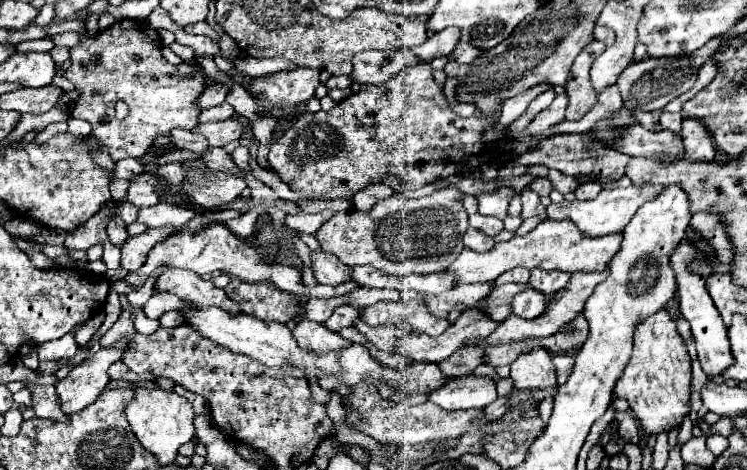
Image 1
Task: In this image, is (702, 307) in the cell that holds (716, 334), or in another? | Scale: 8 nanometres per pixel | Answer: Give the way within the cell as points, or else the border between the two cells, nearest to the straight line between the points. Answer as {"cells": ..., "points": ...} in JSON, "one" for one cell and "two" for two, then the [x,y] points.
{"cells":"one","points":[[709,321]]}

